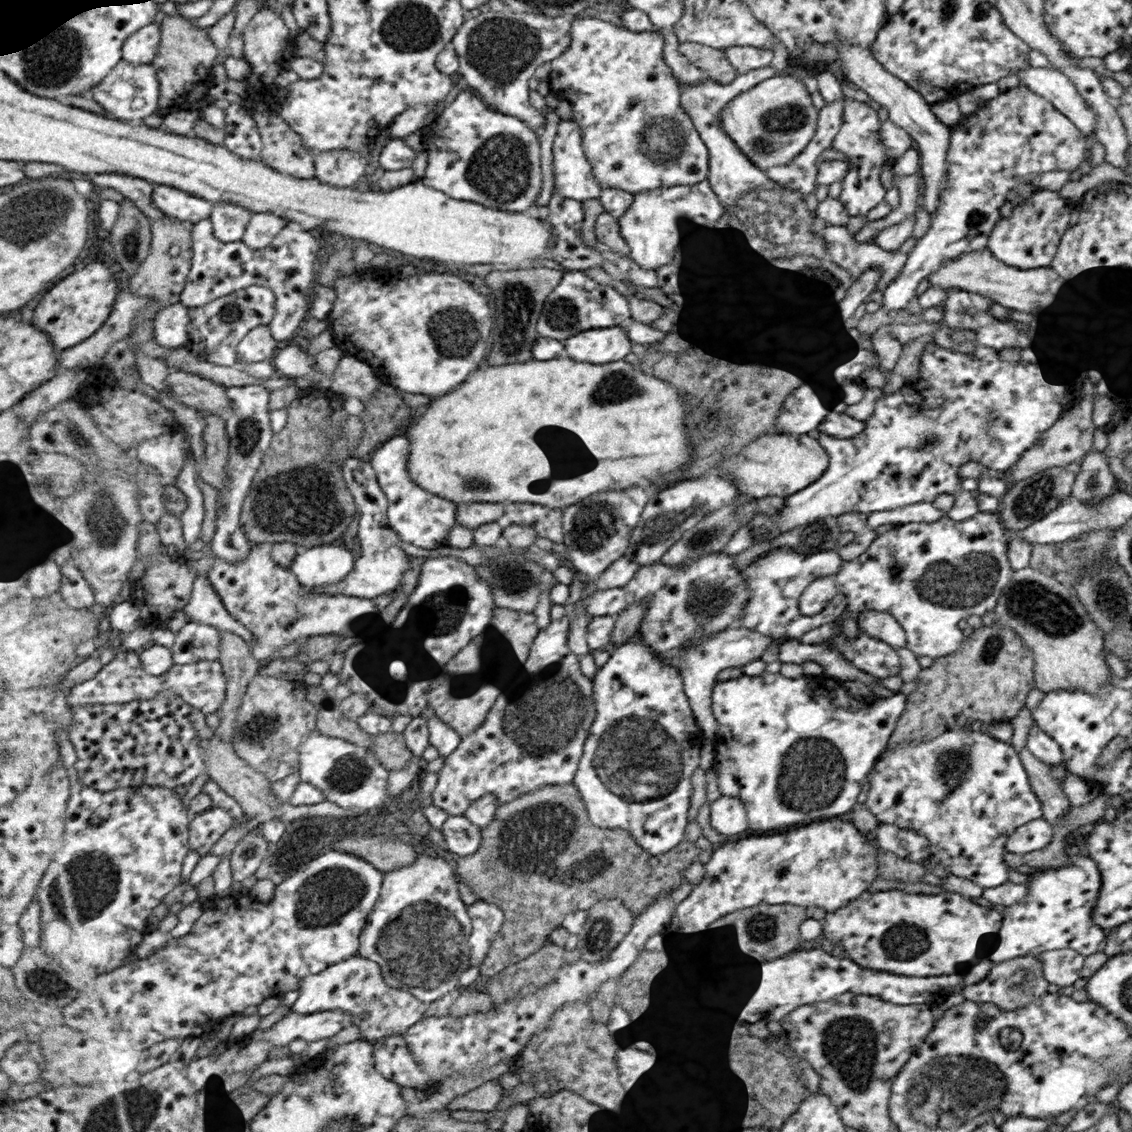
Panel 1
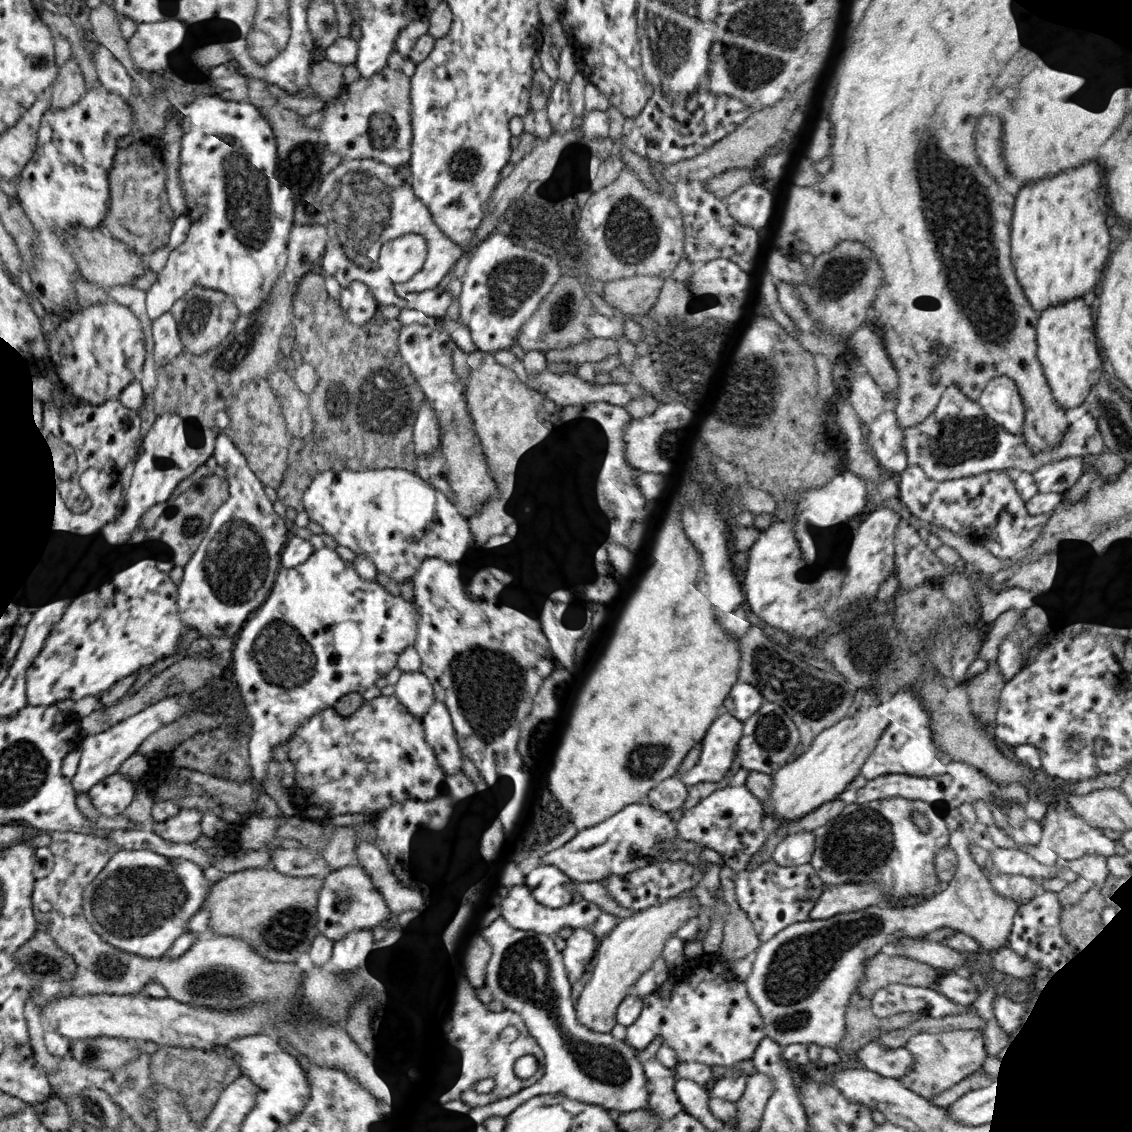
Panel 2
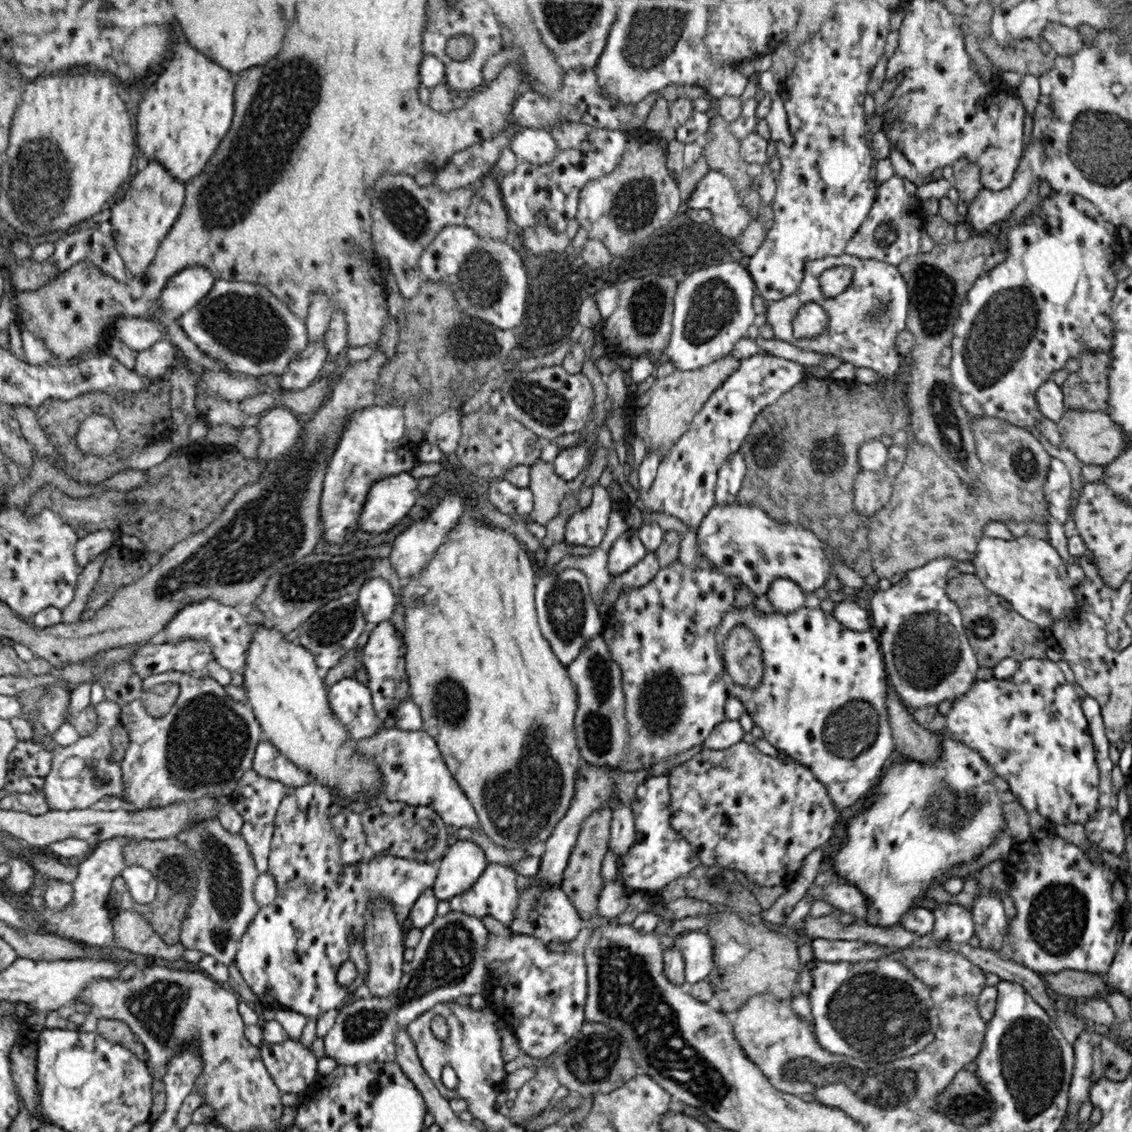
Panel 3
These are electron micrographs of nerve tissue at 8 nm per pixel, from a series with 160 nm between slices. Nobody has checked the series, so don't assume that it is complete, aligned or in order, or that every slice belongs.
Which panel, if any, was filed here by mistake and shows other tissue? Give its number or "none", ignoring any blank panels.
none

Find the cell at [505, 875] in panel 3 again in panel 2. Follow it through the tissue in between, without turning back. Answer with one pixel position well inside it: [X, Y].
[517, 908]

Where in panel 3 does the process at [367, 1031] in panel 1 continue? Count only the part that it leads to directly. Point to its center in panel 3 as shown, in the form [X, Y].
[891, 233]

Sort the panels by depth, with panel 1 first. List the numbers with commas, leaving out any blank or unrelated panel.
1, 2, 3

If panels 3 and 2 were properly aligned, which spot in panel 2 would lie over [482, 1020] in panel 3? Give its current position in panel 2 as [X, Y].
[473, 1023]

